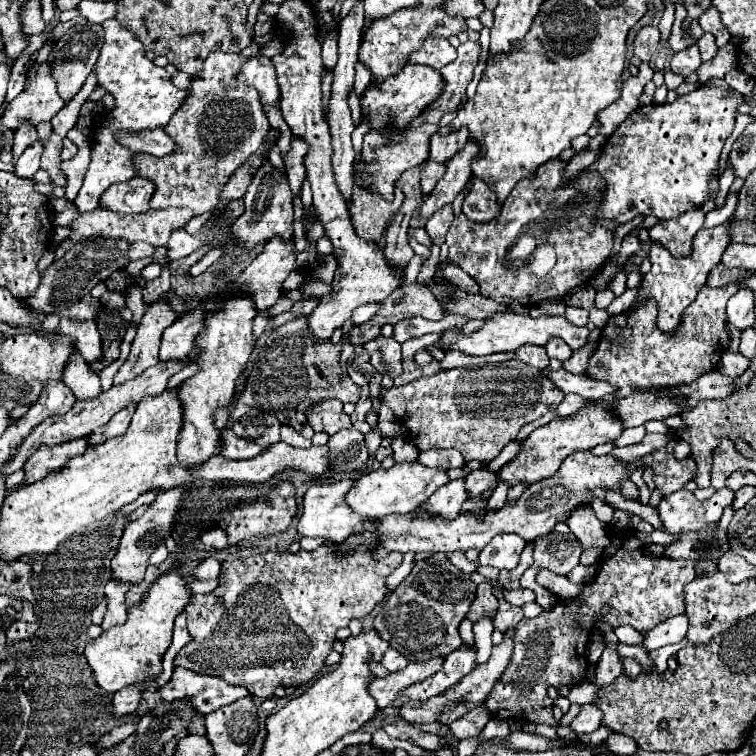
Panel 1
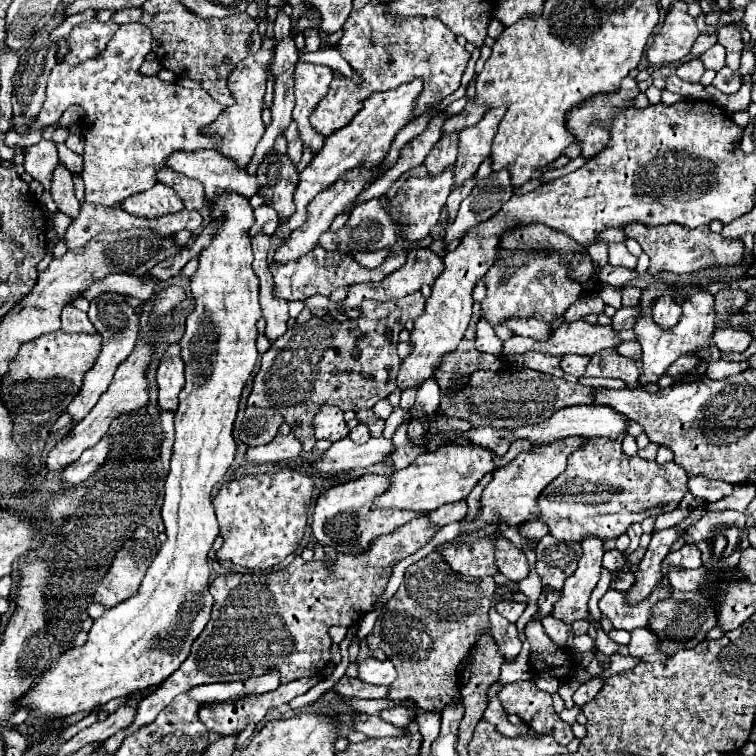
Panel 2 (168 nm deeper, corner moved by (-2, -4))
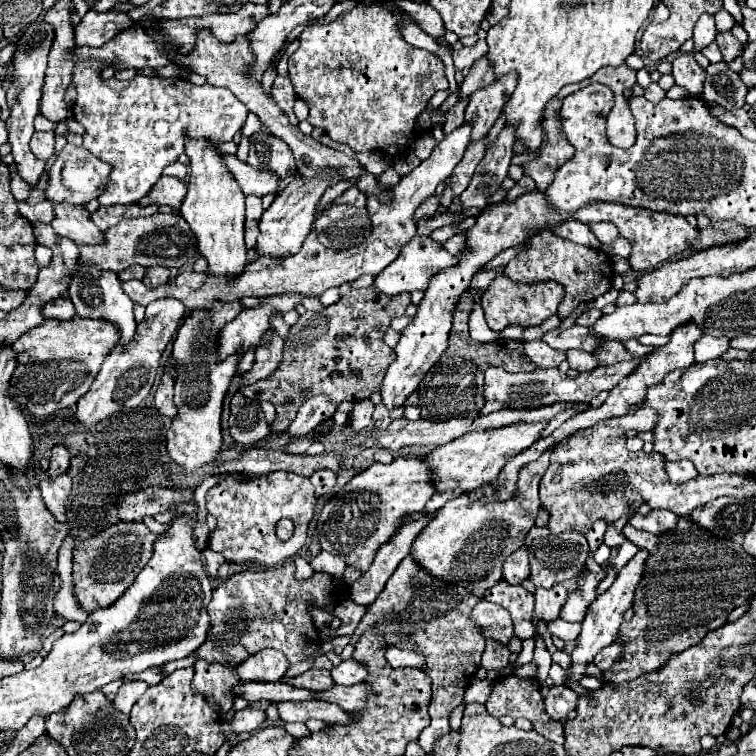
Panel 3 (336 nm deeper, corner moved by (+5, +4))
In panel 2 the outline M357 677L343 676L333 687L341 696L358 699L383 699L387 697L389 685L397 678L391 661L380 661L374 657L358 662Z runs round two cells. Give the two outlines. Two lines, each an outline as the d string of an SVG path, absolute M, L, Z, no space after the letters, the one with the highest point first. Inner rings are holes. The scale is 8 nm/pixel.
M374 657L358 662L357 679L362 683L377 686L388 686L397 678L397 672L391 661L380 661Z
M343 676L333 687L333 692L337 692L341 696L358 699L383 699L387 697L389 692L388 686L377 686L362 683L356 677Z

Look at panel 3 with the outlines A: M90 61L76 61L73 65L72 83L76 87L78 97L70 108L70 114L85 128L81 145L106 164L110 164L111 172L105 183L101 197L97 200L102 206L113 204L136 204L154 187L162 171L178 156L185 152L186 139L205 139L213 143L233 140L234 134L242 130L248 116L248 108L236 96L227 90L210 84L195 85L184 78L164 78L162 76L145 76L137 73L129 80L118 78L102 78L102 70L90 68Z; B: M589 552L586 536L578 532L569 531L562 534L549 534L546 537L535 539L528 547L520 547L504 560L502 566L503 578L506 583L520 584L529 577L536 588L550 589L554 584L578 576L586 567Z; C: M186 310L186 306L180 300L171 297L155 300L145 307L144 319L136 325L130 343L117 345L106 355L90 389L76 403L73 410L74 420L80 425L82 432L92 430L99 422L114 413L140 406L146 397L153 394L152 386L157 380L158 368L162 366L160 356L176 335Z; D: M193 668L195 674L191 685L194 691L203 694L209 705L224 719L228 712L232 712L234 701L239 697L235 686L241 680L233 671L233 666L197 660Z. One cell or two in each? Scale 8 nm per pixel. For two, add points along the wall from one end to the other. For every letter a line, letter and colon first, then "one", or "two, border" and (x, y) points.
A: one
B: two, border (527, 547), (528, 562), (529, 576)
C: one
D: one

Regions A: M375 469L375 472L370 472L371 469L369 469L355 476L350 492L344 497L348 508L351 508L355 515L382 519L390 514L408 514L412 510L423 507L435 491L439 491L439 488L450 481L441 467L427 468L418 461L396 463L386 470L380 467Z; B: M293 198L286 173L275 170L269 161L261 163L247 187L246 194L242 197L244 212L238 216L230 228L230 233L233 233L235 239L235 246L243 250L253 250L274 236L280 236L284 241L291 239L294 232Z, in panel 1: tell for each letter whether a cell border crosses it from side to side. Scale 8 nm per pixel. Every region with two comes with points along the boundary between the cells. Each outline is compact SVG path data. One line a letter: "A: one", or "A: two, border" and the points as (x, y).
A: one
B: one

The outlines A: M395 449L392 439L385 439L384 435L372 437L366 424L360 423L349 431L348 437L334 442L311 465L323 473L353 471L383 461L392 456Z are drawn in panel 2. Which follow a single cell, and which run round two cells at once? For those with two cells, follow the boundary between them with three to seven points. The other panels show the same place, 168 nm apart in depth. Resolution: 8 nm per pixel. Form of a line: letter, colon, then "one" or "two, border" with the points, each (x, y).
A: two, border (347, 437), (350, 437), (357, 444), (372, 437)

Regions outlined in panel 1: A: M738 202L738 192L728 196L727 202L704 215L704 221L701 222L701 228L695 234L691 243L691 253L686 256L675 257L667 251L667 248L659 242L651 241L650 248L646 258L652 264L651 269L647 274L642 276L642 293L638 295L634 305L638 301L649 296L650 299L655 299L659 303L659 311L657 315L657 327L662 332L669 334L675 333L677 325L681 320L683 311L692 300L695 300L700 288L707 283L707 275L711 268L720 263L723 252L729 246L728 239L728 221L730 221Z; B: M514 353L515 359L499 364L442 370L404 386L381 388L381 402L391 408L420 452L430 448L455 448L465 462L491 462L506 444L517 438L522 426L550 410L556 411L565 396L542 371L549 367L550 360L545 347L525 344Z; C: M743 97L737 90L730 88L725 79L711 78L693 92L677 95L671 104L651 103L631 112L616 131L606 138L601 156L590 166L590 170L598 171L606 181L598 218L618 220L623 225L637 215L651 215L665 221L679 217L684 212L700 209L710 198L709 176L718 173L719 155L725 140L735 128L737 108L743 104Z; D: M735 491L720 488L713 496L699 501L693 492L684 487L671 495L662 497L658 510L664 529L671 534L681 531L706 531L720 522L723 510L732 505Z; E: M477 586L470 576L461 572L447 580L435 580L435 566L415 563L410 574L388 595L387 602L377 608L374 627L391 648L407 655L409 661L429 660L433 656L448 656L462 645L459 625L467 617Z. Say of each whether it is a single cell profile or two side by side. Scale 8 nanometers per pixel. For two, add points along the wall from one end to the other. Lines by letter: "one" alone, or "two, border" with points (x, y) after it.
A: two, border (727, 224), (722, 223), (708, 229), (701, 228)
B: two, border (515, 359), (528, 365), (541, 369)
C: one
D: one
E: one

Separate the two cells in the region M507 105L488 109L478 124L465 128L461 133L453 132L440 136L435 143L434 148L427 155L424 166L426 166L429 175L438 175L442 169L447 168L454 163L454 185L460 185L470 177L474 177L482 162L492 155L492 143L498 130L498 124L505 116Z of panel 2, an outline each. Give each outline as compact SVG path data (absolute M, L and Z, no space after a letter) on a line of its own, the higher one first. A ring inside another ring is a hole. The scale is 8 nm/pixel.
M507 105L488 109L478 124L459 133L457 160L454 162L454 185L474 177L482 162L492 155L492 143Z
M453 132L440 136L434 148L427 155L424 166L429 175L438 175L442 169L456 162L458 155L459 133Z

